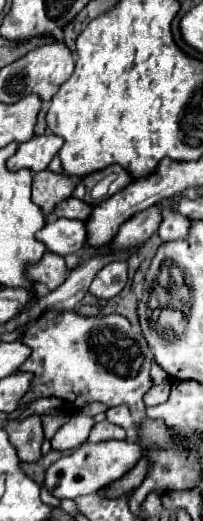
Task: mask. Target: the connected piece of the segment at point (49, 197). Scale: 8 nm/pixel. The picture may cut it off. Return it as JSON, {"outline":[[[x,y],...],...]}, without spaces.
{"outline":[[[50,169],[38,171],[34,173],[32,199],[42,207],[44,215],[50,215],[60,201],[66,201],[72,197],[72,191],[80,181],[82,181],[80,177],[66,175],[66,173],[58,175],[58,173],[52,173]]]}

